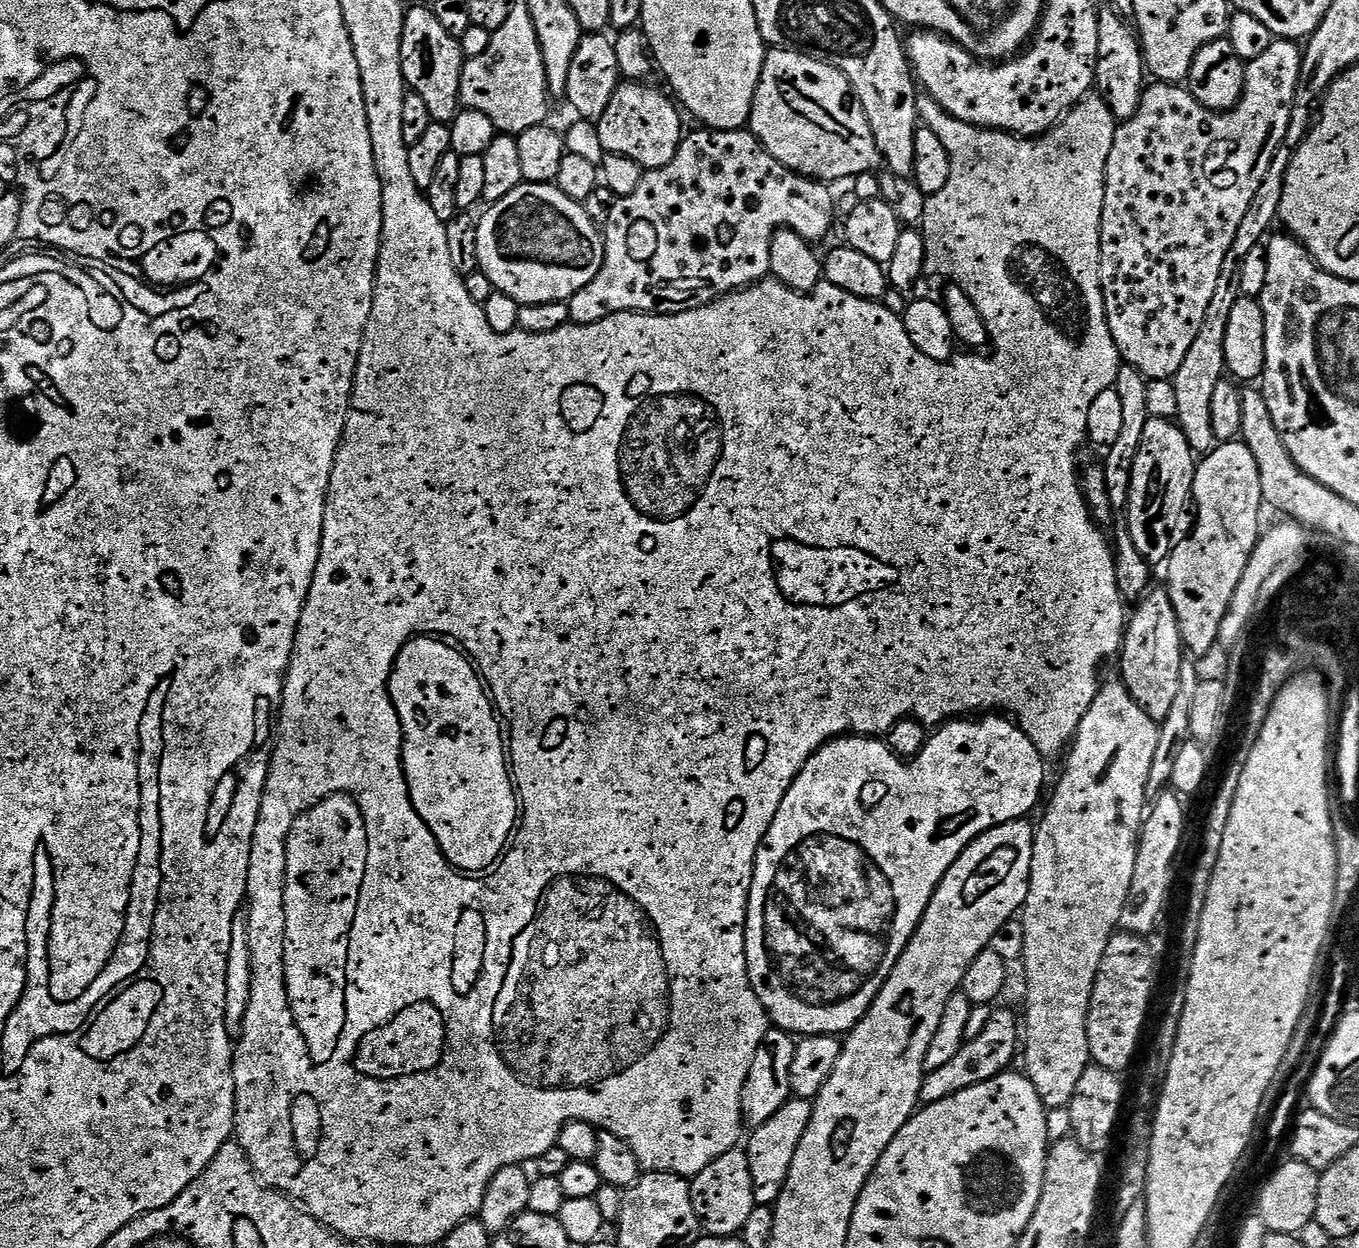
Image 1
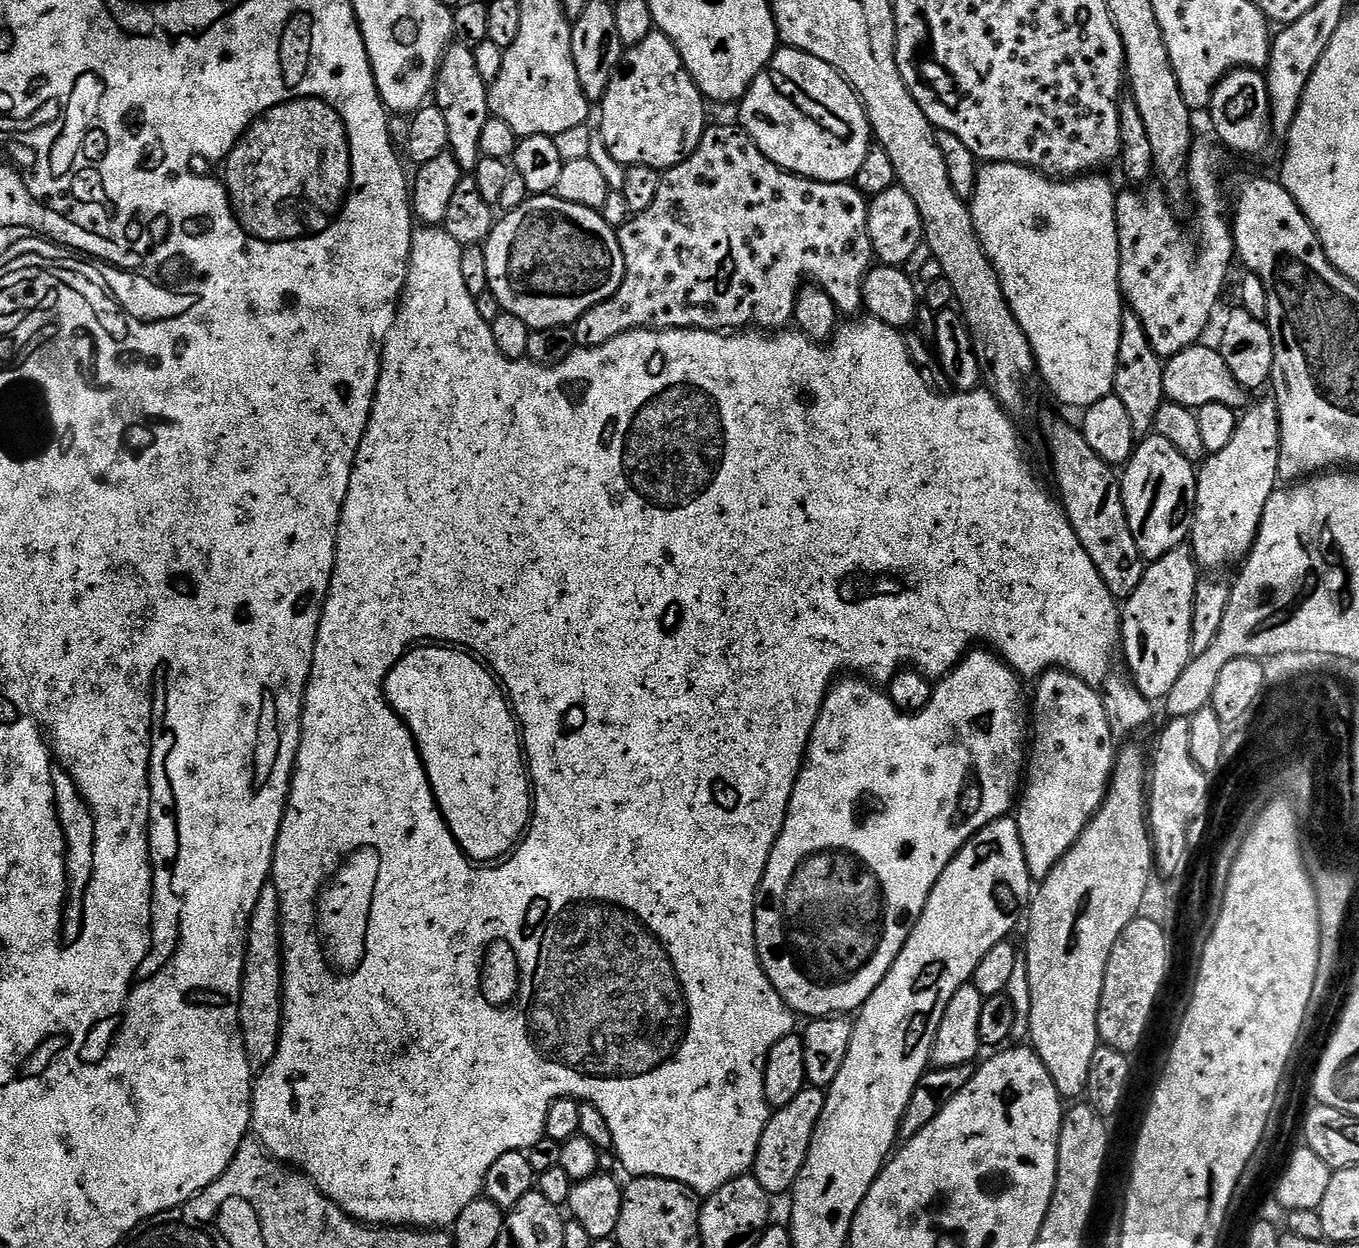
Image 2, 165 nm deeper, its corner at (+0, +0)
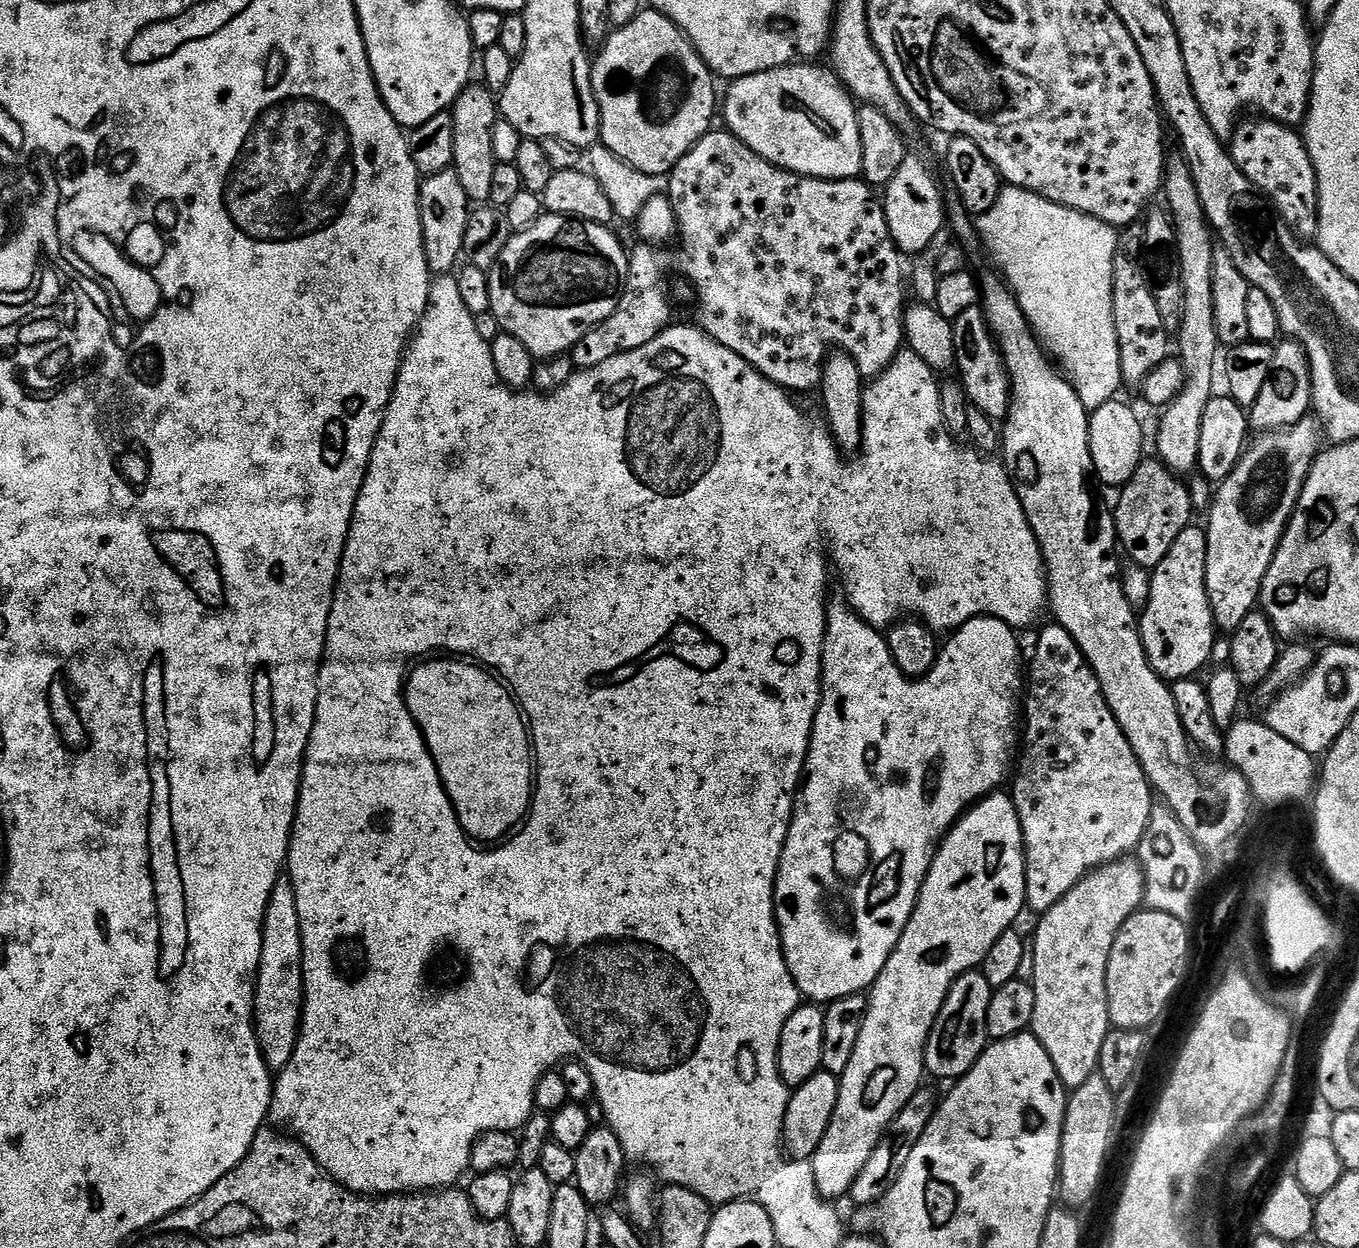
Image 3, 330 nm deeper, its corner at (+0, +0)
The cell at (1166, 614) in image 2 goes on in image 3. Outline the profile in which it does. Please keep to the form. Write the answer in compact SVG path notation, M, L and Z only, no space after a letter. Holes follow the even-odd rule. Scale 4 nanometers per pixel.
M1186 527L1174 538L1174 546L1170 546L1166 558L1152 572L1150 602L1138 616L1146 658L1166 682L1195 677L1195 672L1211 658L1216 644L1218 629L1204 581L1207 545L1208 534L1203 527Z

